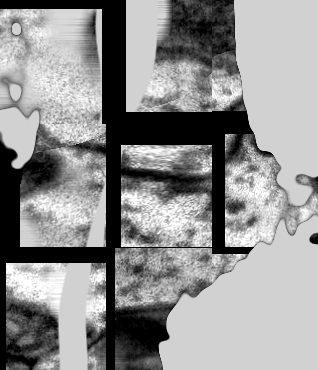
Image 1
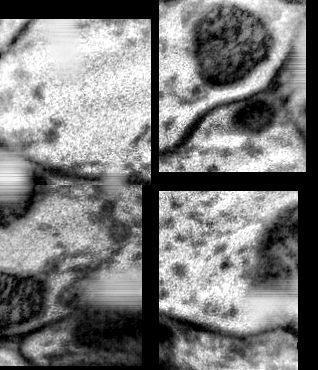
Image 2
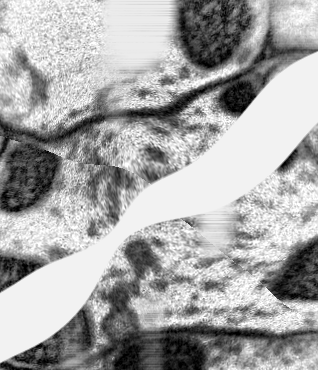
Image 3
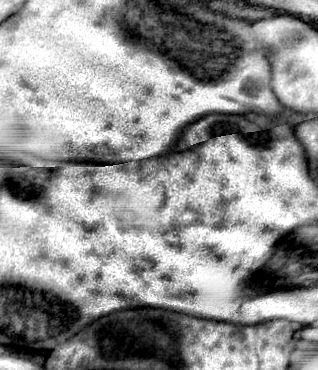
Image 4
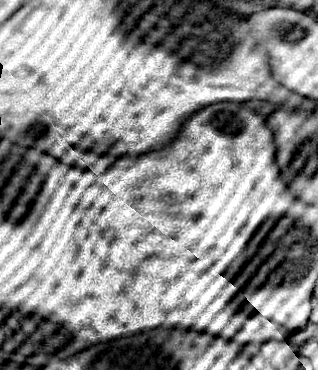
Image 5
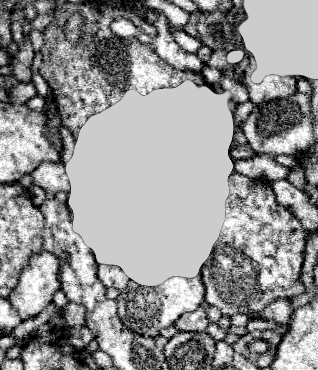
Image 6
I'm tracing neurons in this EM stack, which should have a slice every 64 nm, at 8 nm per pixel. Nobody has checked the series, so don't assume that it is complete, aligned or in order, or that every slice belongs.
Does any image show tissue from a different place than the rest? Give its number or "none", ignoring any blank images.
6

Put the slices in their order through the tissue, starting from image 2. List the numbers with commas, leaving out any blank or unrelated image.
2, 3, 4, 5, 1

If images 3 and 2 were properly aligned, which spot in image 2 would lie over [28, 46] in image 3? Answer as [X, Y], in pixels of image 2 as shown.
[45, 89]

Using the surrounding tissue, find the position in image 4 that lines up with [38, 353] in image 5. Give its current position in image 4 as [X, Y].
[44, 339]

